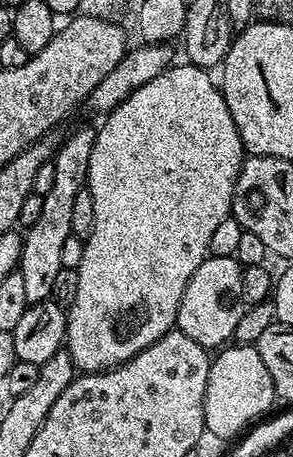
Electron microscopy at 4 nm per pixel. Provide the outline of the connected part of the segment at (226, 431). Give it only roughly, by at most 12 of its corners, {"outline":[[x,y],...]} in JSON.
{"outline":[[256,346],[212,356],[206,431],[232,440],[273,411]]}

